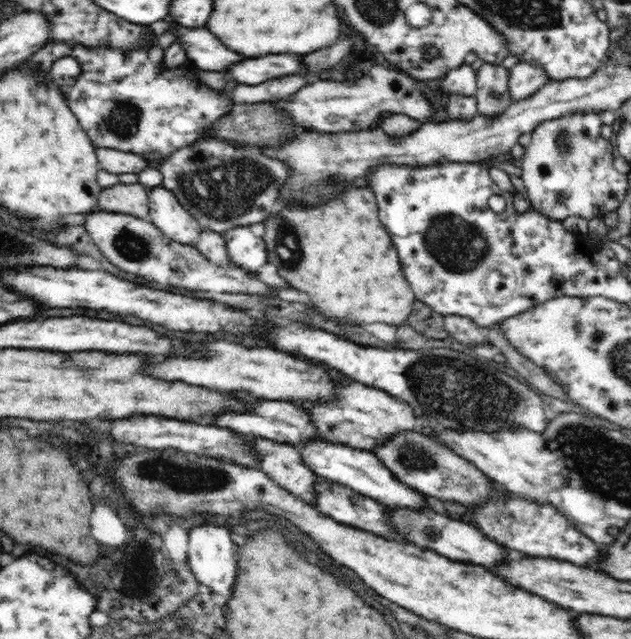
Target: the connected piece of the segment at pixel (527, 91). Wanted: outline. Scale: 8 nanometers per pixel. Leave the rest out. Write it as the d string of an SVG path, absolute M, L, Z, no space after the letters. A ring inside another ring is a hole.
M521 62L509 68L508 86L512 101L528 98L546 83L545 72L535 64Z

